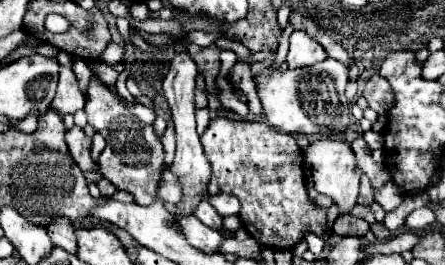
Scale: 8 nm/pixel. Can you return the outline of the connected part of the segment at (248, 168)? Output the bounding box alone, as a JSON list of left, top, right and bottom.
[201,117,331,249]

